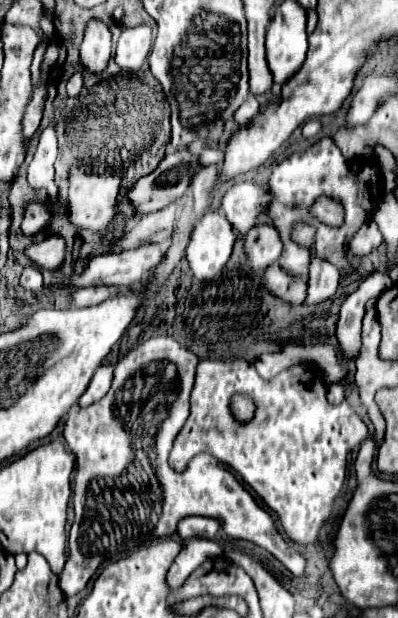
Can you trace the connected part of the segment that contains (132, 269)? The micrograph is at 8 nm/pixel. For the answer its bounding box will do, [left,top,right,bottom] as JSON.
[74,244,162,286]

